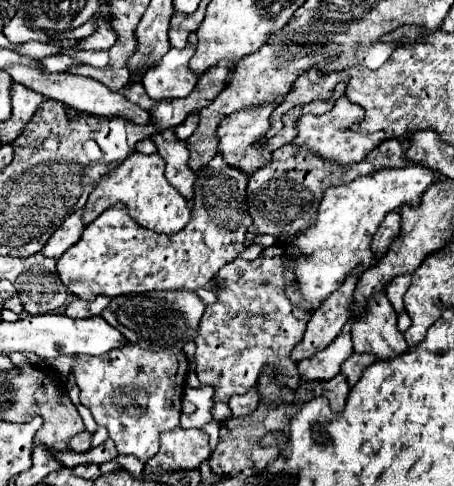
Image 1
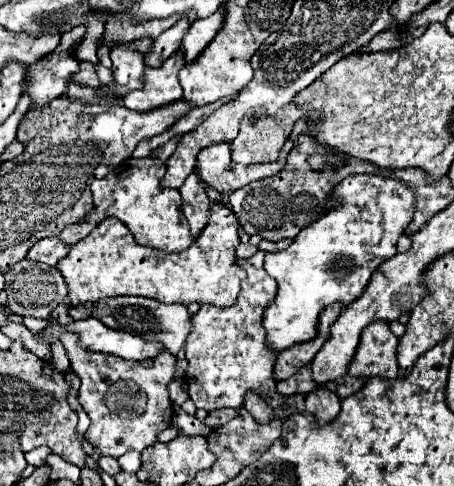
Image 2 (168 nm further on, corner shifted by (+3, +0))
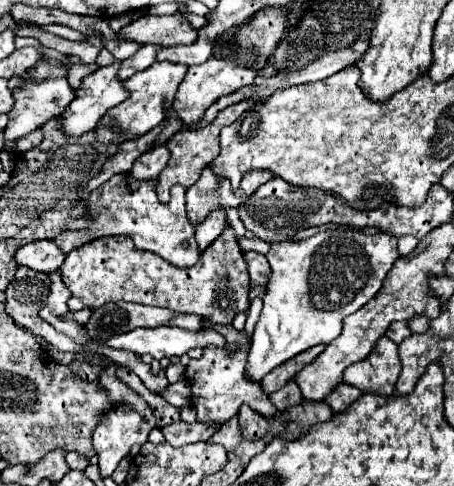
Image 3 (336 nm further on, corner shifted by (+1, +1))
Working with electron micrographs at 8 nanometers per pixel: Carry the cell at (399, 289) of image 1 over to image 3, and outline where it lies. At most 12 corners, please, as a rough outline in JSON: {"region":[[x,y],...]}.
{"region":[[417,315],[408,321],[412,333],[424,333],[429,328],[429,319]]}

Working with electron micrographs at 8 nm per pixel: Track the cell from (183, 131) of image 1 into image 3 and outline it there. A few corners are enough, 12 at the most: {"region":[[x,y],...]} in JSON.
{"region":[[154,147],[134,161],[130,175],[156,179],[168,161],[166,147]]}

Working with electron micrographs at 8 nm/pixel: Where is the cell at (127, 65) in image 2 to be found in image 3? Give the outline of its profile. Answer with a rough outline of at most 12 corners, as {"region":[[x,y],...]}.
{"region":[[118,61],[86,75],[60,119],[64,135],[92,131],[128,91]]}

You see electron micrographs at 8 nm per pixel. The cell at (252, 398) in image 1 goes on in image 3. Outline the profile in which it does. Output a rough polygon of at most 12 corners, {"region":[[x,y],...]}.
{"region":[[172,423],[162,427],[172,447],[208,441],[218,427],[204,423]]}

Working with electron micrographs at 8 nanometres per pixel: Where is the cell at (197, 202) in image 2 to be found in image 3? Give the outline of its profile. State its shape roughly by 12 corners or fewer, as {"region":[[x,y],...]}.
{"region":[[212,211],[198,227],[200,251],[226,229],[226,211]]}

